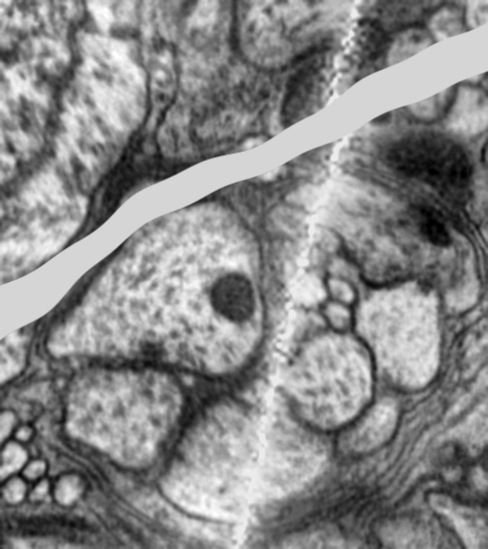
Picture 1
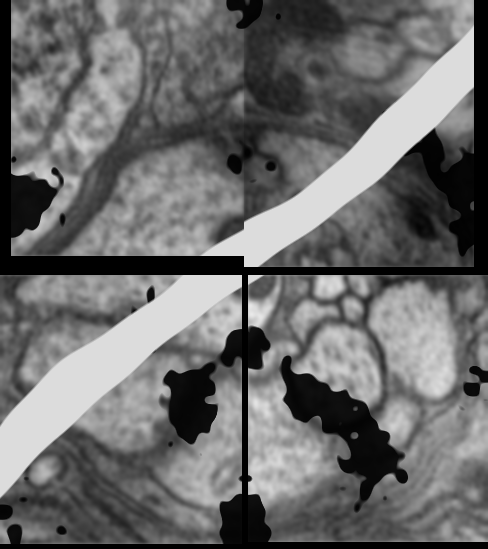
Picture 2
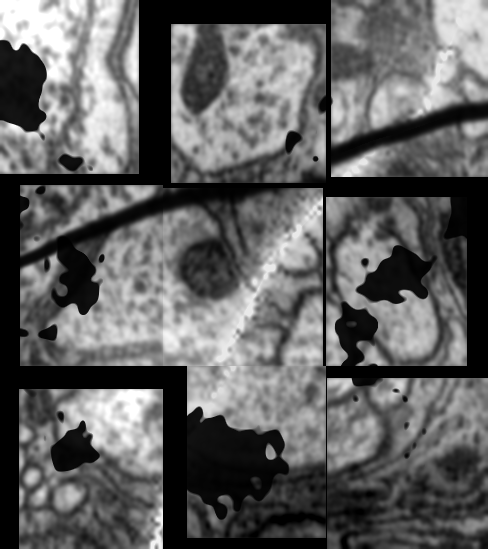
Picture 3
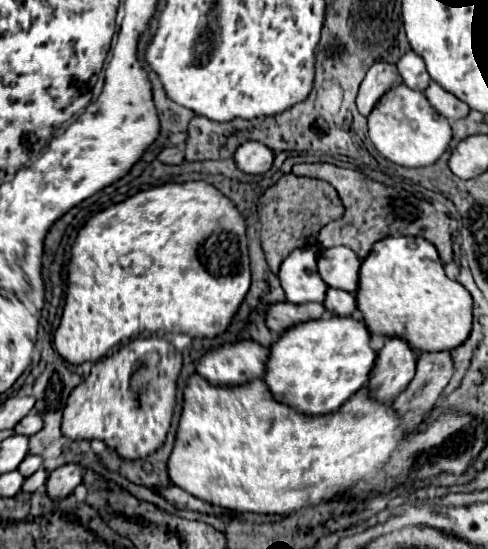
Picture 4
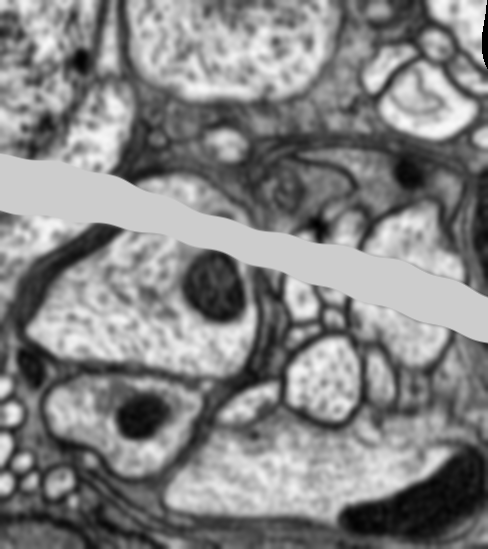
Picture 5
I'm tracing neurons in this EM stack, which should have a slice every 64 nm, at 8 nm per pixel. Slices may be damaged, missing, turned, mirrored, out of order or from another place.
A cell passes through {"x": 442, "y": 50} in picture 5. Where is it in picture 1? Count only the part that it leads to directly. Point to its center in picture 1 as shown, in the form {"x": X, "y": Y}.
{"x": 447, "y": 24}

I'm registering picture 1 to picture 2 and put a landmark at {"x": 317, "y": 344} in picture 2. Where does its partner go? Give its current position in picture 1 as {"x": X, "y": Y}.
{"x": 308, "y": 355}

